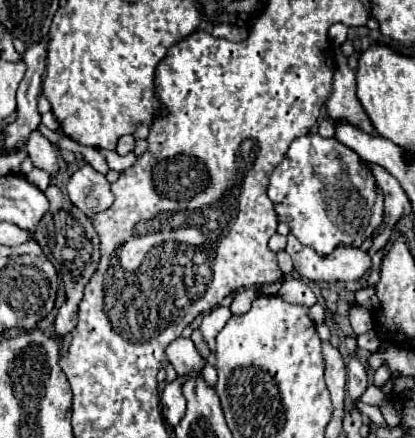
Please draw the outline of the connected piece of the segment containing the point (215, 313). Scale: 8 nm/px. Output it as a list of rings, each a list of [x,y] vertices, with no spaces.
[[[219,305],[219,307],[211,309],[211,311],[203,317],[203,323],[201,323],[199,329],[201,329],[203,337],[207,339],[211,351],[216,350],[215,337],[217,337],[217,333],[225,327],[225,323],[229,321],[229,317],[231,317],[231,311],[229,311],[229,307],[225,307],[225,305]]]

